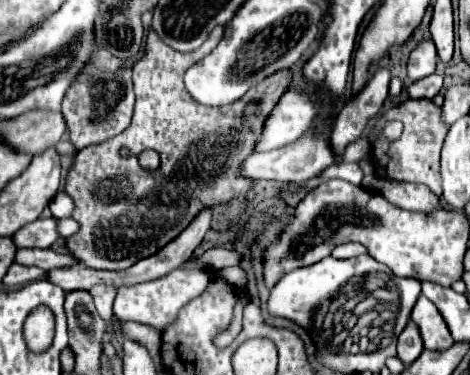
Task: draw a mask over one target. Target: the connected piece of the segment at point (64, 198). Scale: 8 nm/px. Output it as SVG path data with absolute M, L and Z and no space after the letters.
M58 193L52 201L50 201L50 211L52 211L52 217L56 219L62 219L62 217L70 217L72 213L72 199L66 195L66 193Z

